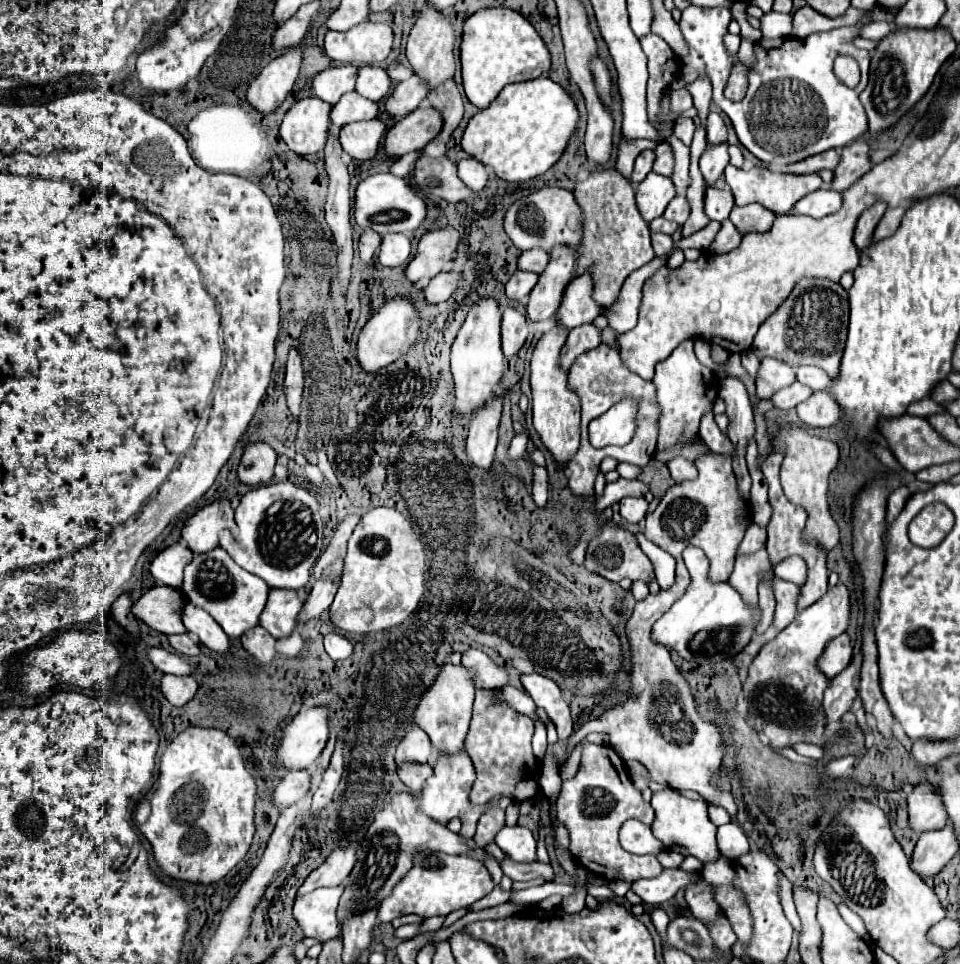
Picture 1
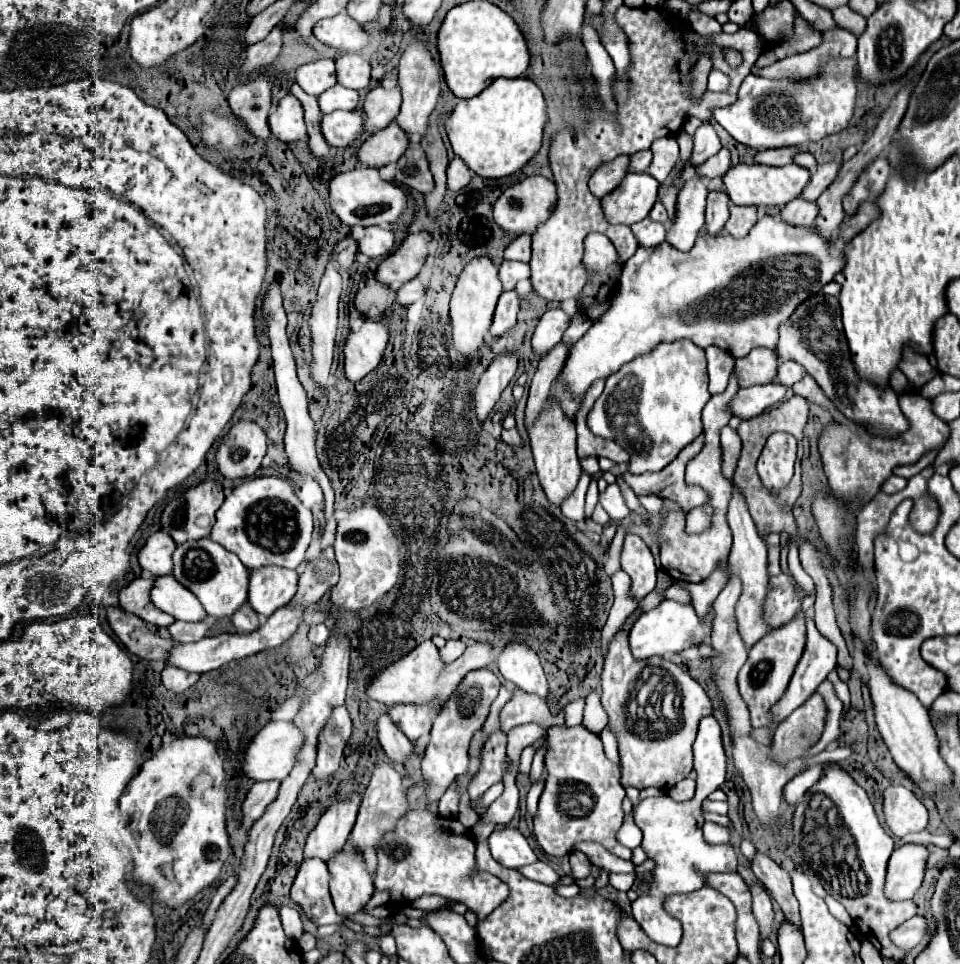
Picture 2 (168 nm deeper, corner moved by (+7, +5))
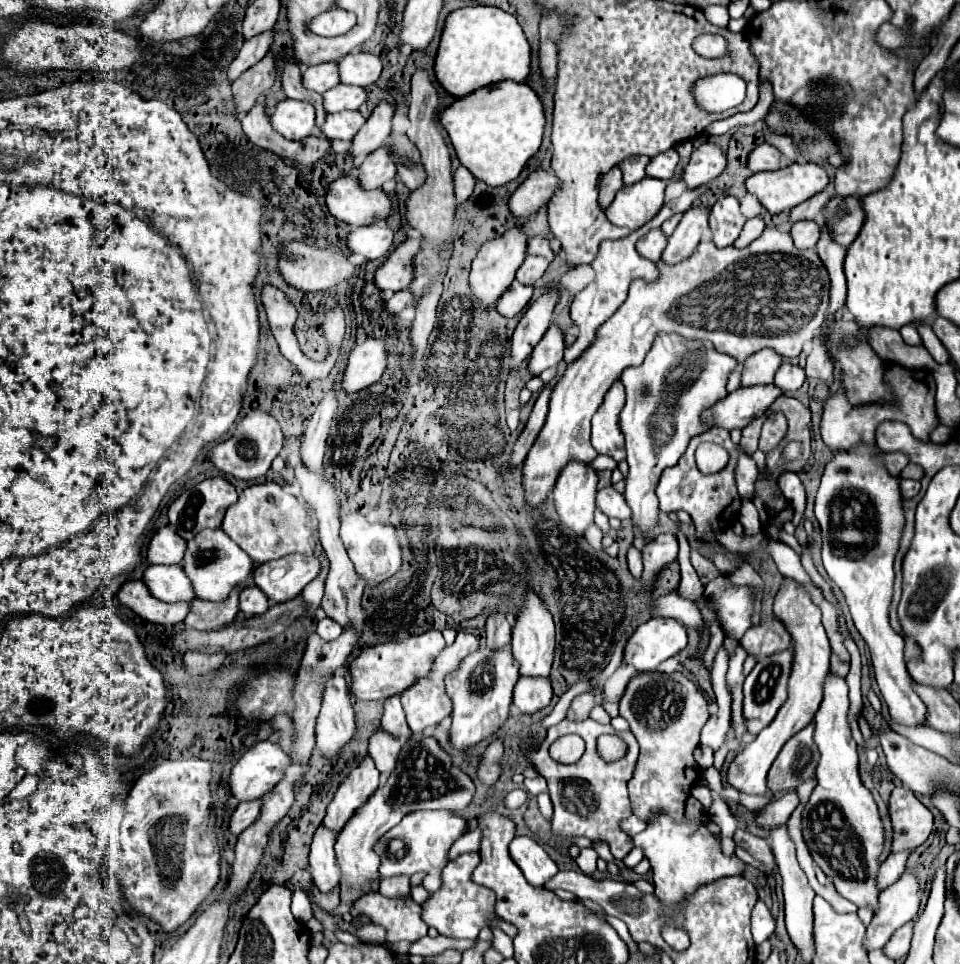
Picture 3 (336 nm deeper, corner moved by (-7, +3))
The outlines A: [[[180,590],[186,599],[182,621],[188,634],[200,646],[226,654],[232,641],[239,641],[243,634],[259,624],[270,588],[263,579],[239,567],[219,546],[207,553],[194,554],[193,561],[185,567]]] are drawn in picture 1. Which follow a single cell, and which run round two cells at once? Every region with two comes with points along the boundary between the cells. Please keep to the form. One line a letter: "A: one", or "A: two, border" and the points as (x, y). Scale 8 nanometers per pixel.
A: two, border (186, 602), (188, 601), (202, 608), (232, 640)

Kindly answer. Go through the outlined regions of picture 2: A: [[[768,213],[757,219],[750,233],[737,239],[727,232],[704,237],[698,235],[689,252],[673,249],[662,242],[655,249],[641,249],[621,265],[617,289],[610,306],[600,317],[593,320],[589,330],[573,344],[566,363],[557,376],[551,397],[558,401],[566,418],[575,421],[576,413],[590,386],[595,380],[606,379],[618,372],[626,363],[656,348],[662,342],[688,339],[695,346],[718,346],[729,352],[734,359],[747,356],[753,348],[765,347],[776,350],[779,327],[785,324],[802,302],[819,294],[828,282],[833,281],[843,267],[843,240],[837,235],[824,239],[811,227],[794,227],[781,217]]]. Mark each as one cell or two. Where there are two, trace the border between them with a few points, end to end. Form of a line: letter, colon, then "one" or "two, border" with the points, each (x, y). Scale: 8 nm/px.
A: one

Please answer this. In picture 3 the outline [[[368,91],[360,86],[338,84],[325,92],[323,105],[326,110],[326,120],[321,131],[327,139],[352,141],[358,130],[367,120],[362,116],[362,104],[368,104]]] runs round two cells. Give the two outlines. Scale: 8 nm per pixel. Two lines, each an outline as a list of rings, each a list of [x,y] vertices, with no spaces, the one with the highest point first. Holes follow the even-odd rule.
[[[338,84],[335,88],[325,92],[323,95],[323,105],[326,113],[333,114],[343,111],[362,110],[362,104],[368,104],[368,91],[360,86]]]
[[[362,110],[327,113],[321,131],[327,139],[352,141],[367,120]]]

